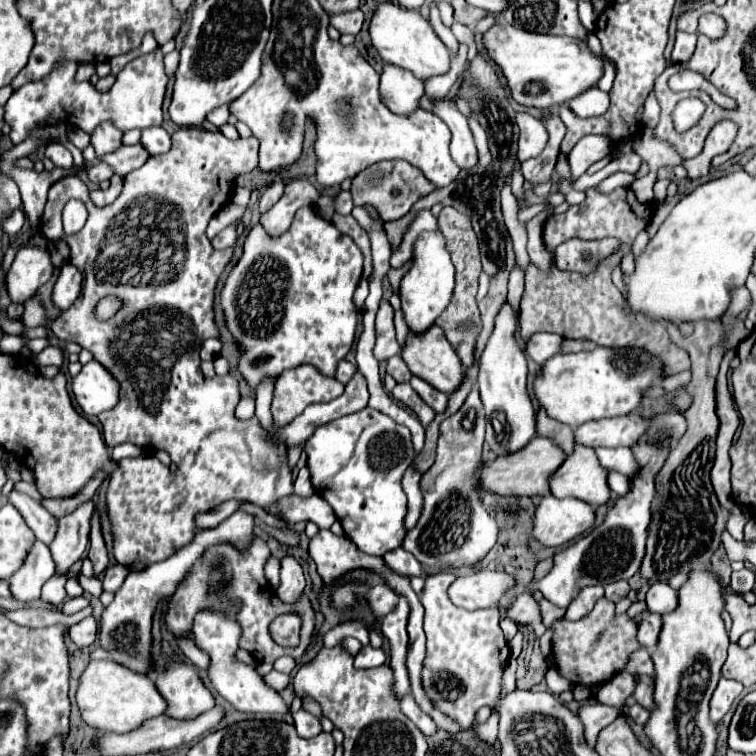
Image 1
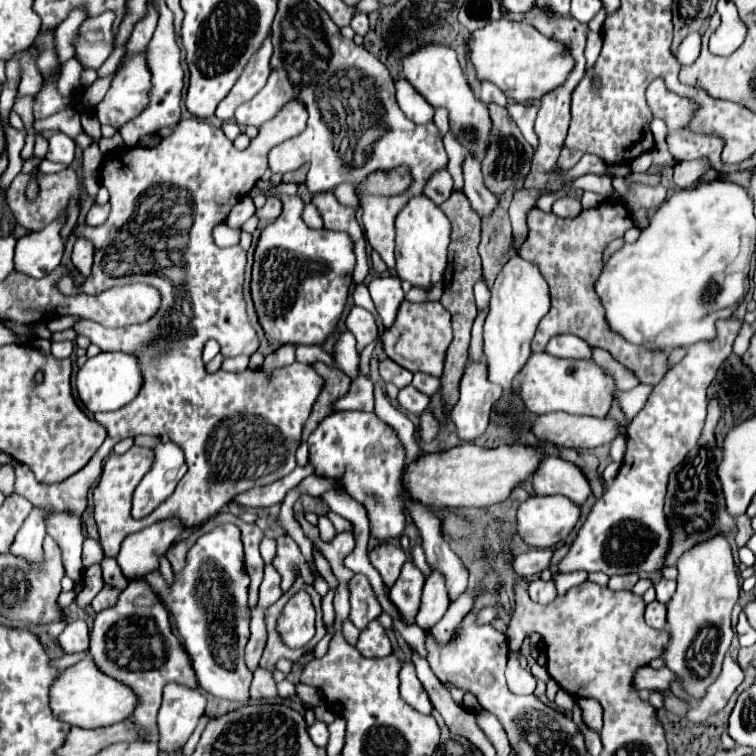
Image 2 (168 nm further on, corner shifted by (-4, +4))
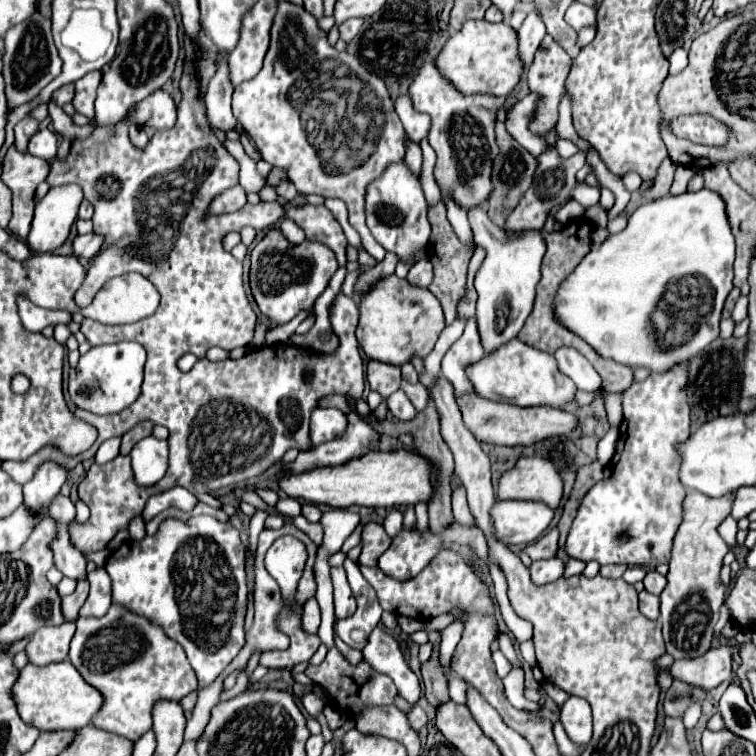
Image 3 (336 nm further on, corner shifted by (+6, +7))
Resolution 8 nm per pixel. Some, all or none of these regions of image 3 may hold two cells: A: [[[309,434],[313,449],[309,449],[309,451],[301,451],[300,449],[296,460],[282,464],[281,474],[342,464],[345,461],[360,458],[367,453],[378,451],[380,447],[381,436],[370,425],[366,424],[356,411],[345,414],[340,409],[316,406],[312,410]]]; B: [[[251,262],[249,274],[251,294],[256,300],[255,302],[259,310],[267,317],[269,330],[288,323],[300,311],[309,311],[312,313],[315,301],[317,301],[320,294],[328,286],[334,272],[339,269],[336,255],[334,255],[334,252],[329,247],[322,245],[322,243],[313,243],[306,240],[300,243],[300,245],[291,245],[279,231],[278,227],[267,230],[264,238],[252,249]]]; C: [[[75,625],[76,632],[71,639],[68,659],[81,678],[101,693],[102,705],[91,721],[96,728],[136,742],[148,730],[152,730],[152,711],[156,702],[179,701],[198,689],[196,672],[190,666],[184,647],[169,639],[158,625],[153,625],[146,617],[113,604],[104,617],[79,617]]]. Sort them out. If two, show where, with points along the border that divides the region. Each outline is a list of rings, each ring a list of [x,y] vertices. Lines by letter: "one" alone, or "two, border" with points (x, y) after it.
A: two, border (347, 414), (347, 425), (342, 434), (313, 446)
B: one
C: one

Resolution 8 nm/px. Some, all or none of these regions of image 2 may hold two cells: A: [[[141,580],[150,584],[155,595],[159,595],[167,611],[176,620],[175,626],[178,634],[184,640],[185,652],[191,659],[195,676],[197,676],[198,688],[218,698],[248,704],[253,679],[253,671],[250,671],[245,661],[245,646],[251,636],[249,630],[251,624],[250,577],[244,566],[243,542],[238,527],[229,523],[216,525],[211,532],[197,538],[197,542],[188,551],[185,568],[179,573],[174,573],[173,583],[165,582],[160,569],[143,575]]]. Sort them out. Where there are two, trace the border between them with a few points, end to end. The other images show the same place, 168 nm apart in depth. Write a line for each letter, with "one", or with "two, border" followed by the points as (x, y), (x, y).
A: one

